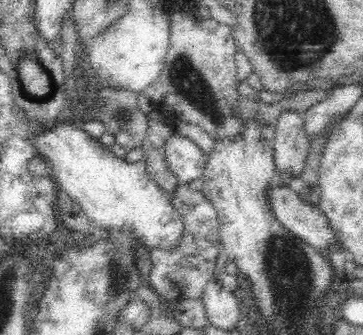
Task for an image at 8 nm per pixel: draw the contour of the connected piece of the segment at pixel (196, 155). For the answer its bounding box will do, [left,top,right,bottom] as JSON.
[164,133,209,183]

